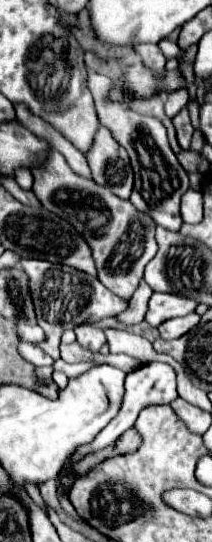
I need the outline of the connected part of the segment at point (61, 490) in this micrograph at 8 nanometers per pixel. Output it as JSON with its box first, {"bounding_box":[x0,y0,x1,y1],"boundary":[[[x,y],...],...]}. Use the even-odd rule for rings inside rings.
{"bounding_box":[57,362,179,522],"boundary":[[[163,362],[143,364],[143,366],[139,366],[135,372],[131,372],[131,374],[127,376],[127,380],[125,380],[125,396],[123,396],[123,402],[121,402],[121,408],[119,408],[117,416],[115,416],[89,444],[83,444],[81,448],[77,448],[77,452],[73,452],[73,456],[71,456],[69,462],[67,462],[67,466],[65,466],[63,472],[59,474],[59,480],[57,480],[57,498],[59,498],[59,502],[61,502],[61,508],[63,508],[71,518],[75,518],[77,522],[81,522],[81,516],[77,514],[77,510],[73,508],[73,504],[71,504],[69,498],[67,498],[67,496],[69,496],[69,486],[67,486],[65,482],[61,482],[61,480],[73,476],[75,464],[77,464],[79,460],[83,460],[85,454],[97,452],[97,450],[101,450],[101,448],[113,444],[125,430],[129,430],[129,428],[135,424],[139,412],[141,412],[145,406],[149,406],[149,404],[171,404],[177,396],[179,396],[179,394],[177,394],[177,374],[175,374],[175,370],[173,370],[169,364],[163,364]]]}

